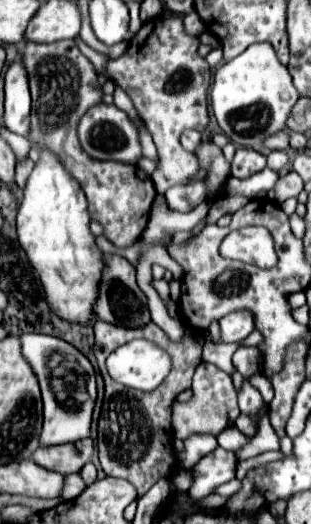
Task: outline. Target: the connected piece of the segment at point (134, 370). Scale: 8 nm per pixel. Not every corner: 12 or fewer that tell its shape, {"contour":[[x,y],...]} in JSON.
{"contour":[[132,340],[108,356],[110,376],[127,388],[158,386],[170,354]]}

